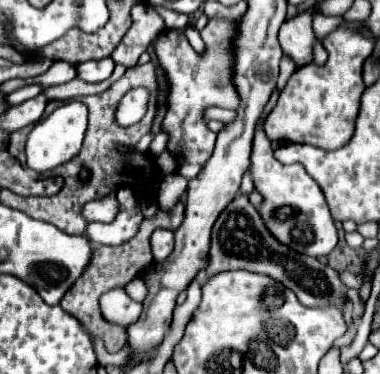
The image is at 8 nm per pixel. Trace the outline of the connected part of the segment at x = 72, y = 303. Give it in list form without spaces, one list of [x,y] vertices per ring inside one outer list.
[[[178,201],[176,207],[172,211],[164,211],[164,209],[158,209],[156,217],[152,219],[144,219],[142,221],[142,227],[138,229],[138,235],[130,241],[126,241],[124,245],[118,245],[118,247],[94,247],[92,249],[92,259],[84,271],[84,275],[80,275],[80,279],[74,283],[74,287],[70,287],[70,291],[66,291],[66,295],[62,297],[60,301],[60,307],[64,311],[68,311],[70,315],[74,315],[84,327],[86,331],[90,331],[92,335],[98,335],[104,339],[106,343],[106,349],[110,353],[116,353],[124,347],[126,343],[126,329],[124,327],[118,327],[118,325],[112,325],[108,323],[104,317],[102,317],[102,311],[100,311],[100,305],[98,305],[98,299],[110,291],[110,289],[118,289],[118,287],[126,287],[128,281],[132,281],[134,277],[138,277],[142,271],[146,271],[150,267],[150,251],[148,251],[148,239],[152,235],[152,231],[156,227],[166,227],[166,229],[178,229],[180,223],[184,221],[184,201]]]

